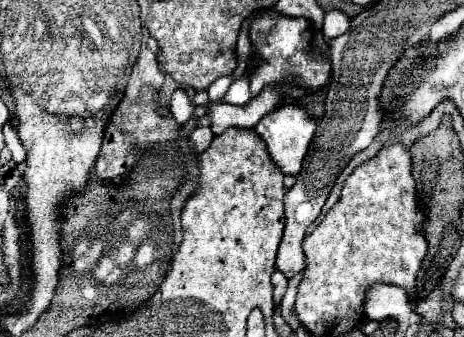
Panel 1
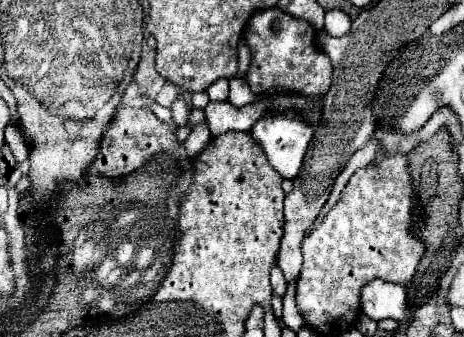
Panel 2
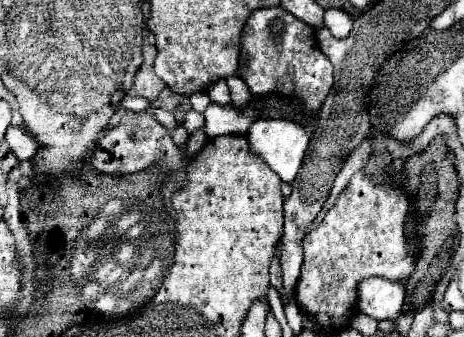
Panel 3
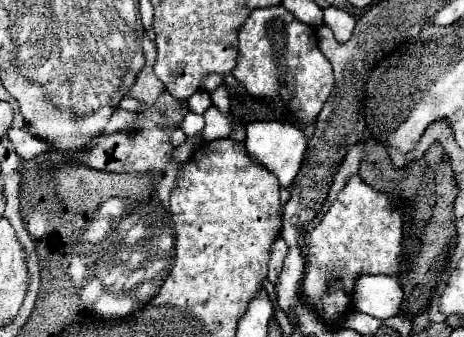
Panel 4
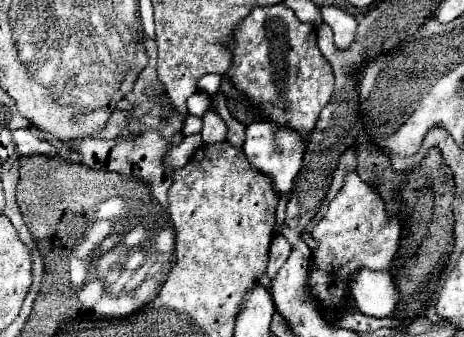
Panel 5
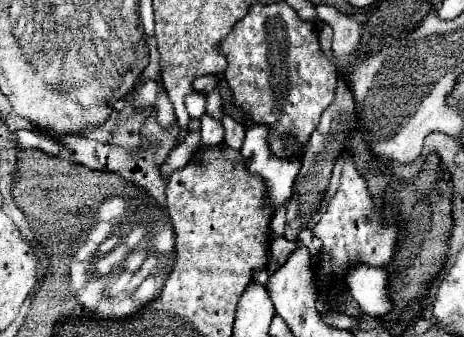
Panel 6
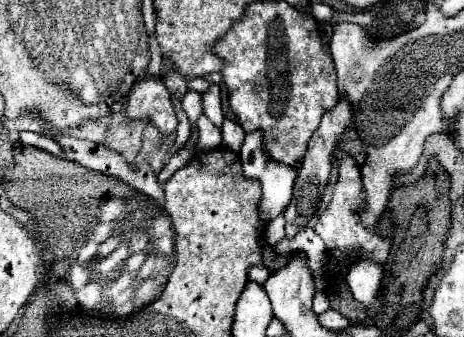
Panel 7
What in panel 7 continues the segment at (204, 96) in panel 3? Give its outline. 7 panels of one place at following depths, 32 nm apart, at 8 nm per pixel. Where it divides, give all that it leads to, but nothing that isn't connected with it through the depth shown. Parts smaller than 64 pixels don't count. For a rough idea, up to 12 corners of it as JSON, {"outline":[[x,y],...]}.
{"outline":[[190,90],[182,106],[192,124],[204,114],[202,96]]}

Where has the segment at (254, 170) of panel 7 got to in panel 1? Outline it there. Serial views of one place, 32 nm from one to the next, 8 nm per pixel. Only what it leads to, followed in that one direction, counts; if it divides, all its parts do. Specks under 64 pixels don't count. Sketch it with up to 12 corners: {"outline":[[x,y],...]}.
{"outline":[[300,104],[254,128],[284,174],[298,174],[316,130]]}

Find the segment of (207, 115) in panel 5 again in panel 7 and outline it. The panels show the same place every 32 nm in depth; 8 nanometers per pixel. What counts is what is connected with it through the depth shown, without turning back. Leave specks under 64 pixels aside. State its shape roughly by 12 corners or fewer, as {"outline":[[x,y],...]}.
{"outline":[[206,114],[198,118],[198,148],[220,146],[222,128]]}

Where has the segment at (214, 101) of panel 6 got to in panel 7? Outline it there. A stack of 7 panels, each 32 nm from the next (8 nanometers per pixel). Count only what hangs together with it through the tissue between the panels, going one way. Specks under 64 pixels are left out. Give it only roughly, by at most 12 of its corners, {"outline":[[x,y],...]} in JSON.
{"outline":[[214,84],[202,94],[204,114],[222,126],[220,88]]}

